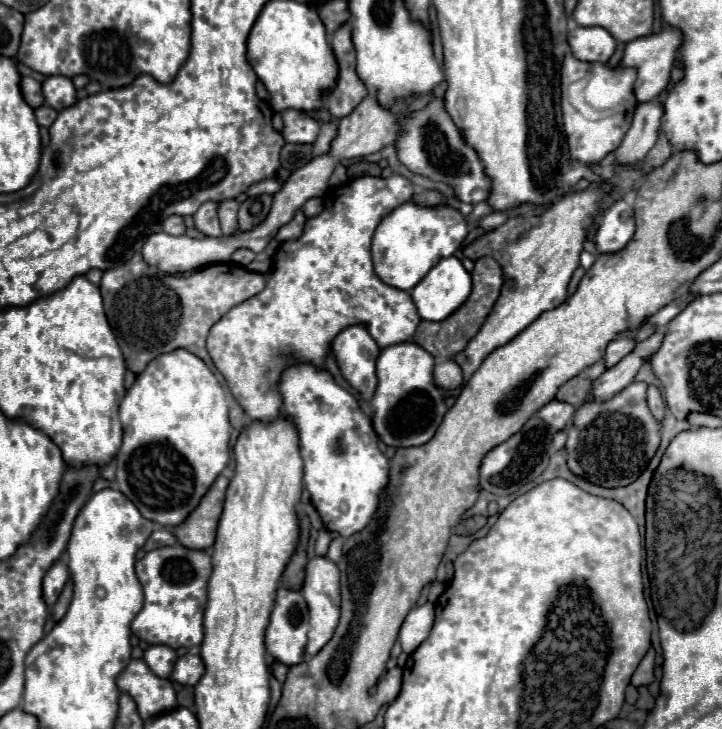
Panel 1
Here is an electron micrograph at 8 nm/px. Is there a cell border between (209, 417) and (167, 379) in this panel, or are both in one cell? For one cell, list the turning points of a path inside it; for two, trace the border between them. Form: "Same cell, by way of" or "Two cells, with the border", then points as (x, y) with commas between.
Same cell, by way of (205, 412), (194, 410)

